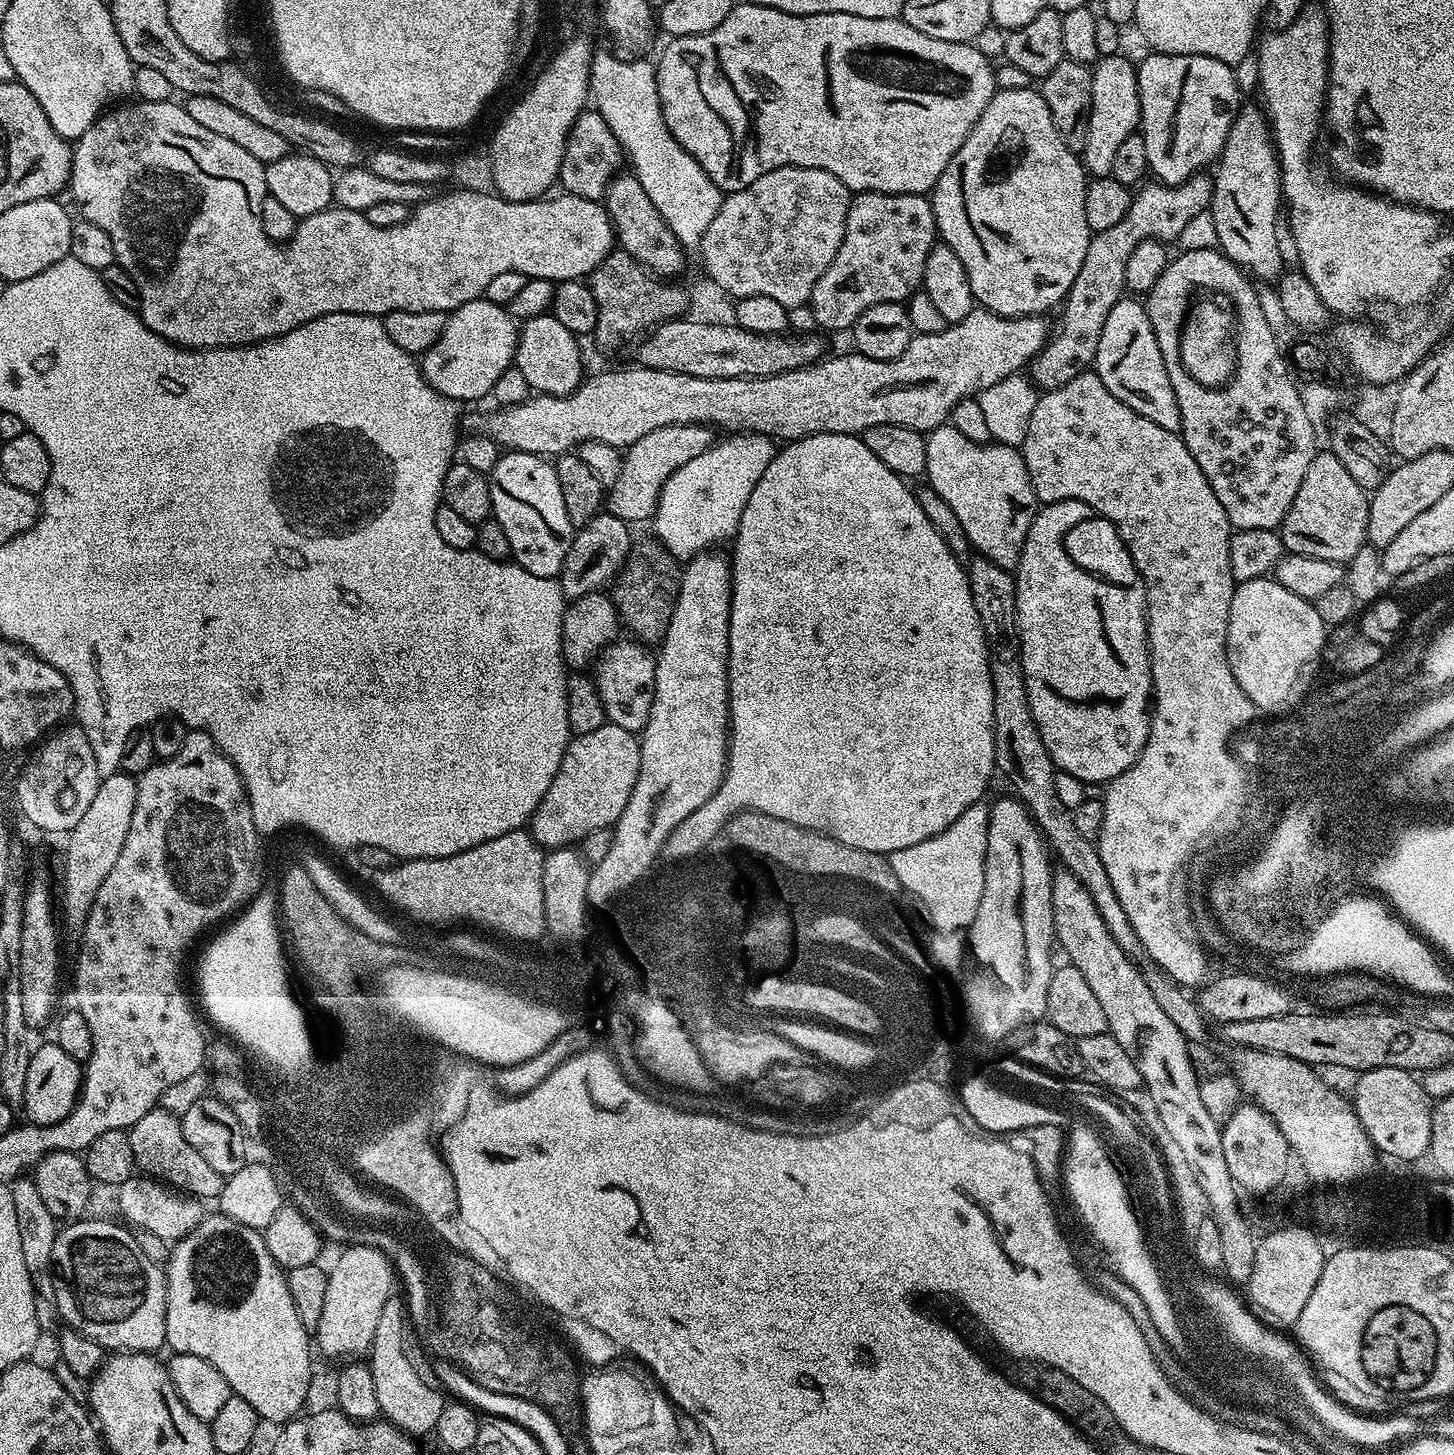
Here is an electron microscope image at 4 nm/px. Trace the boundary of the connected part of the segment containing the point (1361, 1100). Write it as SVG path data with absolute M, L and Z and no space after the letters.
M1372 1068L1359 1073L1354 1107L1368 1137L1376 1145L1377 1153L1412 1159L1428 1151L1434 1104L1424 1093L1423 1083L1413 1073L1401 1068Z

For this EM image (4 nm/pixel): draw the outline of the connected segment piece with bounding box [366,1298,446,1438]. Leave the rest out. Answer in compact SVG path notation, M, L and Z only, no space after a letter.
M400 1298L388 1300L386 1306L382 1306L382 1318L378 1318L378 1330L374 1330L372 1351L366 1363L372 1370L374 1394L378 1394L380 1416L409 1436L421 1438L420 1436L426 1435L427 1432L428 1435L435 1433L446 1396L439 1387L431 1388L420 1377L419 1370L412 1365L412 1360L404 1349L404 1324L406 1328L405 1301Z

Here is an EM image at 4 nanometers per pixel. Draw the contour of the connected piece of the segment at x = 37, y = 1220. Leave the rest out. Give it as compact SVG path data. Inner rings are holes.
M21 1178L14 1180L11 1181L10 1187L13 1192L15 1213L18 1218L19 1241L22 1242L23 1261L26 1262L26 1268L29 1270L33 1282L33 1293L36 1295L34 1308L37 1310L40 1330L44 1334L52 1331L55 1333L57 1331L56 1324L61 1323L52 1274L52 1255L54 1254L58 1222L54 1218L54 1214L50 1214L46 1202L42 1202L42 1194L38 1194L35 1179Z

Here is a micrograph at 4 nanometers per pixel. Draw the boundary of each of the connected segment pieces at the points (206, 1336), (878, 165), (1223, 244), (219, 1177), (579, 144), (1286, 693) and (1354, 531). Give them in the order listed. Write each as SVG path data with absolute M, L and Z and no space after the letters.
M223 1214L205 1215L204 1219L194 1226L190 1234L186 1234L181 1240L175 1241L171 1245L166 1261L166 1279L168 1282L168 1302L166 1316L166 1344L173 1353L181 1352L182 1354L194 1354L198 1358L206 1358L222 1378L231 1386L235 1395L246 1398L250 1406L260 1416L261 1421L268 1420L275 1426L283 1425L285 1422L301 1415L304 1403L308 1400L308 1387L312 1384L312 1352L313 1345L310 1343L309 1329L302 1326L302 1318L298 1318L298 1310L294 1306L294 1298L290 1298L290 1286L285 1269L280 1267L278 1262L266 1250L266 1242L263 1235L257 1229L250 1226L242 1226L242 1222L234 1222L234 1218Z
M754 2L737 3L714 30L706 34L678 36L669 39L667 43L660 56L660 64L655 65L658 98L664 121L670 134L674 134L674 138L695 158L698 166L706 170L710 182L714 182L714 186L718 186L724 194L742 190L750 186L754 178L762 178L762 174L770 174L770 170L778 170L782 166L826 170L834 174L838 182L846 185L852 194L881 192L923 196L931 193L938 178L942 178L942 170L946 170L950 158L958 146L962 146L974 122L978 122L982 110L986 110L990 98L998 91L993 61L980 53L975 43L939 41L938 38L914 30L913 26L901 18L858 18L858 14L841 12L799 16L770 6L758 6Z
M1245 103L1236 113L1226 146L1215 165L1210 217L1219 251L1257 281L1272 282L1286 268L1280 253L1280 236L1276 233L1276 219L1282 216L1280 157L1272 143L1272 130L1263 107L1253 104Z
M159 1106L152 1108L132 1128L127 1129L130 1138L130 1150L134 1150L134 1162L143 1175L159 1180L173 1190L179 1190L201 1202L215 1201L222 1194L225 1177L198 1154L186 1142L184 1131L180 1125L180 1117Z
M586 108L580 112L567 136L566 146L563 148L562 166L559 167L558 182L567 195L600 200L609 182L625 163L626 153L620 145L621 137L612 132L602 118L600 112L594 108Z
M1263 576L1257 580L1241 580L1236 584L1234 594L1230 598L1230 618L1228 619L1228 633L1226 634L1226 650L1228 651L1228 661L1230 662L1230 670L1234 670L1234 678L1238 678L1238 686L1242 686L1242 690L1248 696L1252 696L1252 700L1257 701L1260 707L1273 708L1279 704L1285 703L1288 697L1293 695L1297 680L1301 679L1304 668L1310 664L1311 660L1321 655L1320 647L1324 644L1324 632L1326 626L1322 622L1322 618L1318 614L1315 603L1310 600L1298 598L1298 594L1290 594L1290 590L1286 590L1286 586L1282 586L1275 580Z
M1331 450L1317 451L1278 529L1285 549L1297 556L1313 556L1347 565L1358 550L1366 546L1369 499L1369 493L1354 480Z

